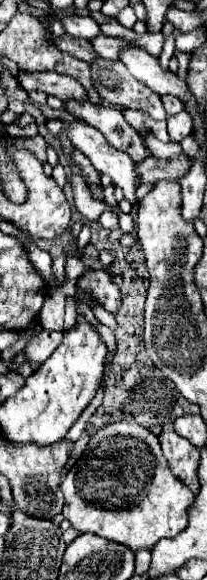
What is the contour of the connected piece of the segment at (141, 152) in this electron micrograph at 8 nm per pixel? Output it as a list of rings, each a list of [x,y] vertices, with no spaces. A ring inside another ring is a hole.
[[[63,100],[63,104],[69,114],[97,128],[113,148],[129,154],[133,162],[141,162],[147,156],[147,148],[139,132],[127,124],[121,110],[109,106],[95,106],[89,100],[85,102]]]

